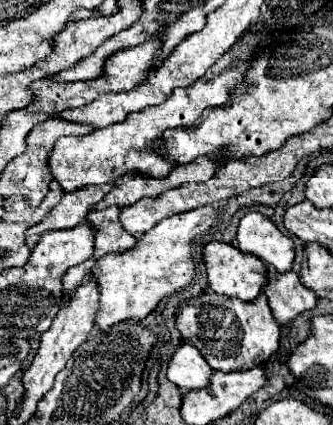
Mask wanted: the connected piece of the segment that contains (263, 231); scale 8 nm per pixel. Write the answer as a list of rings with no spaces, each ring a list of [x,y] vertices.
[[[250,211],[240,219],[236,233],[238,249],[260,257],[266,265],[274,265],[278,273],[292,269],[294,261],[294,241],[284,235],[268,217]]]

